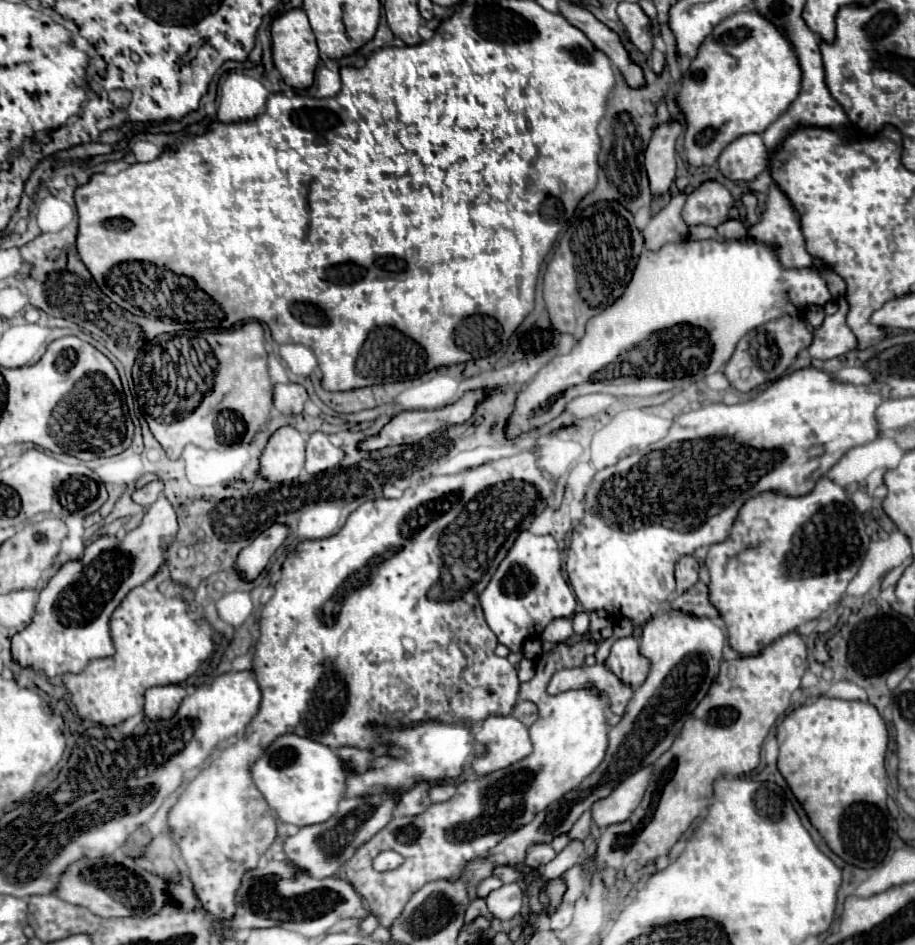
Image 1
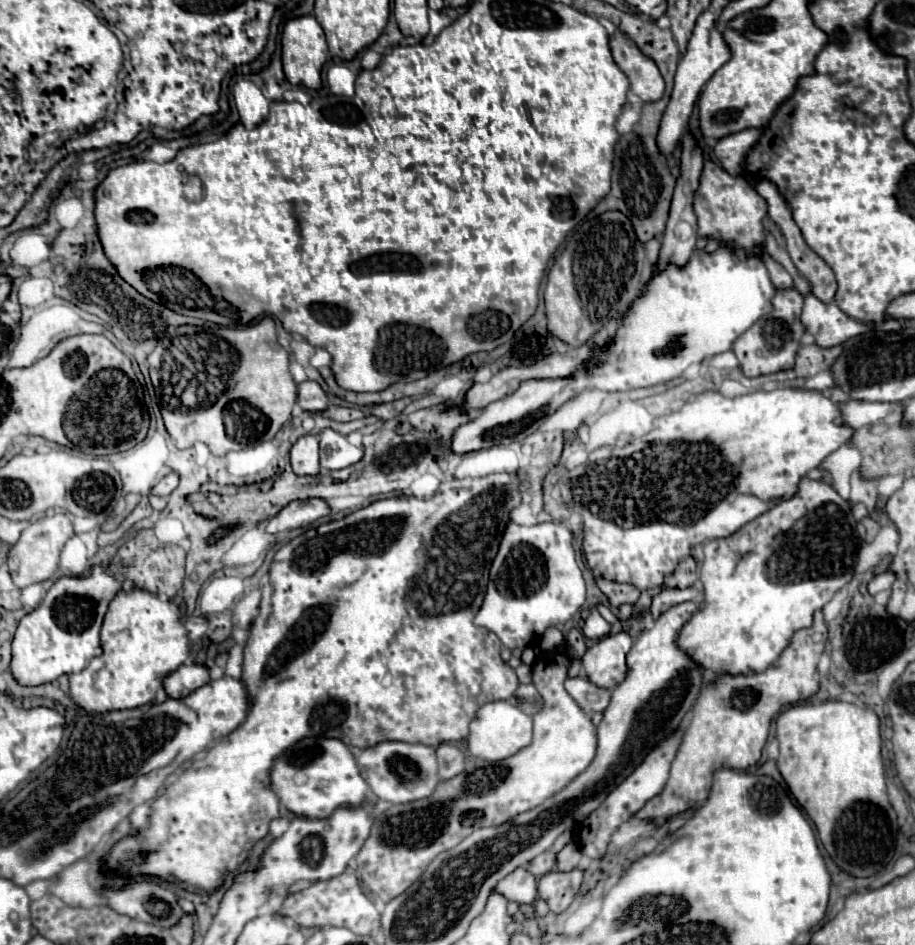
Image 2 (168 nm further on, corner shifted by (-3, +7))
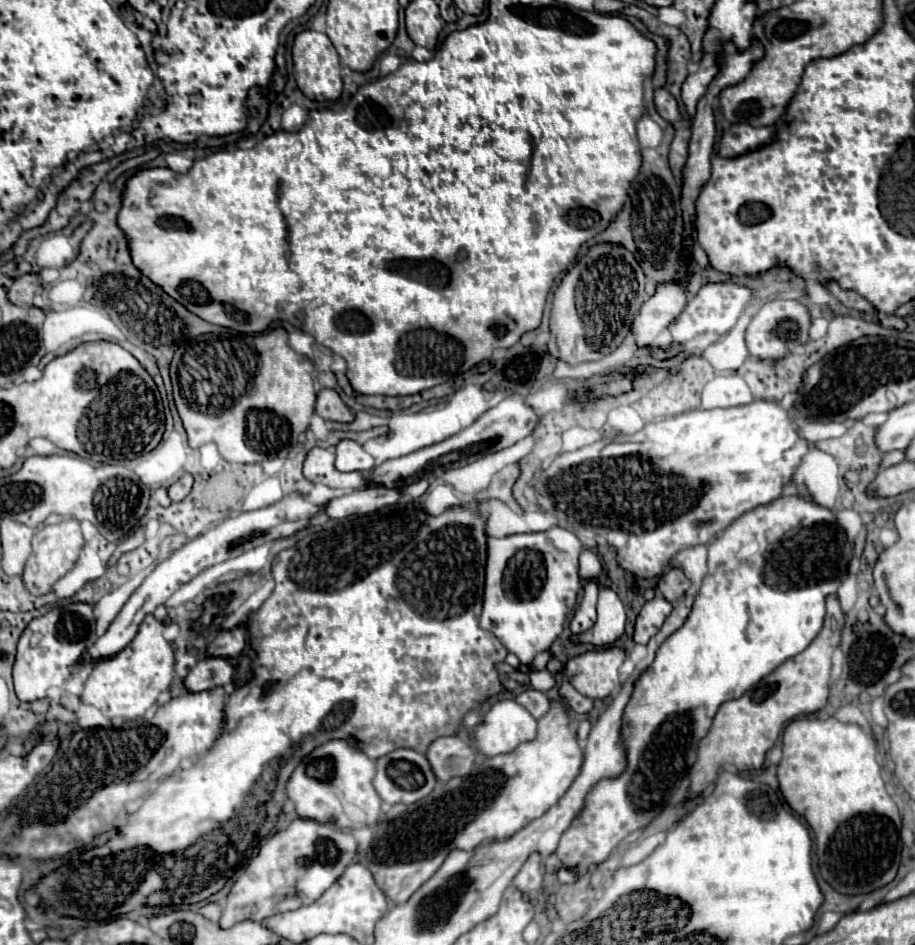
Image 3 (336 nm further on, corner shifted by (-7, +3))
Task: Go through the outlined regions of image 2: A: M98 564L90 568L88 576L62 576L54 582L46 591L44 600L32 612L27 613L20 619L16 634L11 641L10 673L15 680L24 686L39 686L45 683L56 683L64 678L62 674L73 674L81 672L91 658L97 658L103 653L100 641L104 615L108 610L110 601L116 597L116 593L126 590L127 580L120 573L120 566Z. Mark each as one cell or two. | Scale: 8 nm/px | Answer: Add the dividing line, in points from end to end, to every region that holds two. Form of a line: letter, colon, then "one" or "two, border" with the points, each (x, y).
A: one

